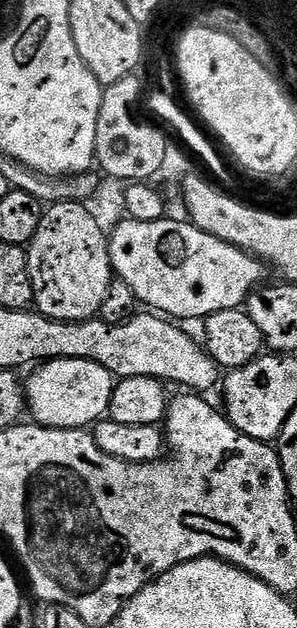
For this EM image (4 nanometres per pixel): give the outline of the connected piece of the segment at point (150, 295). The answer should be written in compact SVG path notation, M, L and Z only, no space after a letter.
M166 216L158 222L140 222L131 217L126 217L124 221L108 235L113 273L131 288L131 292L135 292L138 303L150 311L173 320L204 320L215 312L244 307L250 294L266 281L267 266L260 258L254 258L246 250L235 248L203 232L188 220L176 222L172 216Z

